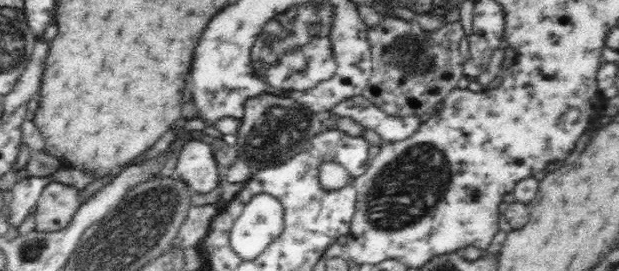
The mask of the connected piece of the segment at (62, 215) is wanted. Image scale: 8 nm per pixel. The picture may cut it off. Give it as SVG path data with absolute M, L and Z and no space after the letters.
M57 179L43 187L34 219L37 232L57 232L68 227L82 205L75 187Z

